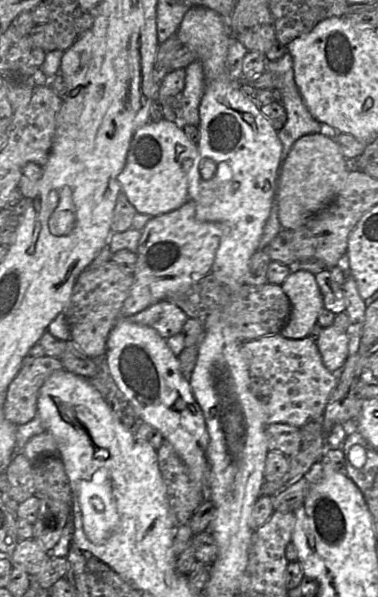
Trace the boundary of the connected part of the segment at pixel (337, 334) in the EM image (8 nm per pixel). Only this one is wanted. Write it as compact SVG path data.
M333 324L324 327L316 344L324 366L330 372L340 372L349 356L349 337L346 330L338 329Z

